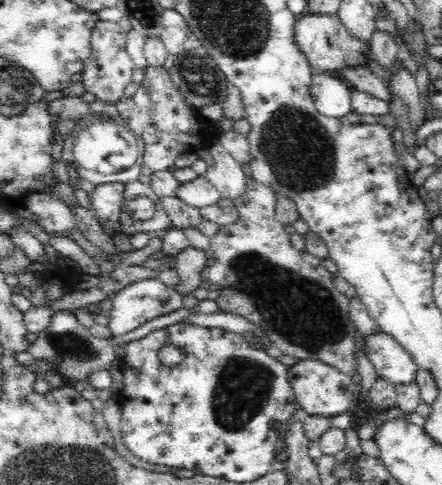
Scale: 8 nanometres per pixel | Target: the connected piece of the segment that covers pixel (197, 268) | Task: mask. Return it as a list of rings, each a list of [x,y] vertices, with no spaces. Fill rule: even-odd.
[[[191,245],[177,255],[175,269],[177,270],[180,282],[175,288],[183,297],[192,294],[199,288],[203,278],[201,272],[204,270],[208,260],[208,252],[196,250]]]

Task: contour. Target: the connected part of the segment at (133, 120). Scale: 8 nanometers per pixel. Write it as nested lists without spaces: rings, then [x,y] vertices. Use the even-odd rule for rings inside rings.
[[[148,64],[144,70],[144,79],[136,92],[116,104],[119,116],[126,122],[128,130],[144,141],[143,166],[148,167],[152,173],[160,170],[168,171],[175,166],[174,160],[180,154],[196,153],[201,147],[209,149],[212,144],[219,143],[215,131],[220,131],[218,126],[206,122],[200,114],[200,109],[194,106],[189,108],[185,101],[188,102],[180,87],[171,79],[166,67],[154,68]]]

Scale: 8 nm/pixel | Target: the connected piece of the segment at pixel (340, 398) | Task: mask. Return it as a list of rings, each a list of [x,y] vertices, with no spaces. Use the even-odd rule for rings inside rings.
[[[299,360],[289,367],[289,377],[299,408],[309,415],[332,419],[346,412],[352,403],[354,386],[351,376],[320,360]]]

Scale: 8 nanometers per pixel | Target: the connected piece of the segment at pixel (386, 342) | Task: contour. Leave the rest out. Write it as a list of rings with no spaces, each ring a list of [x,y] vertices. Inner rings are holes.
[[[377,332],[364,336],[364,340],[365,353],[378,377],[394,385],[412,384],[415,381],[419,368],[395,338]]]

